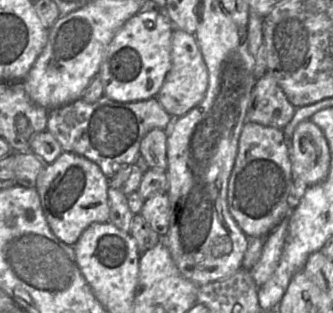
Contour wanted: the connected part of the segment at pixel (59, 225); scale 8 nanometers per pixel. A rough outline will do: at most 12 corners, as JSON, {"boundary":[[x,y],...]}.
{"boundary":[[63,152],[35,188],[50,229],[74,246],[109,221],[109,180]]}

